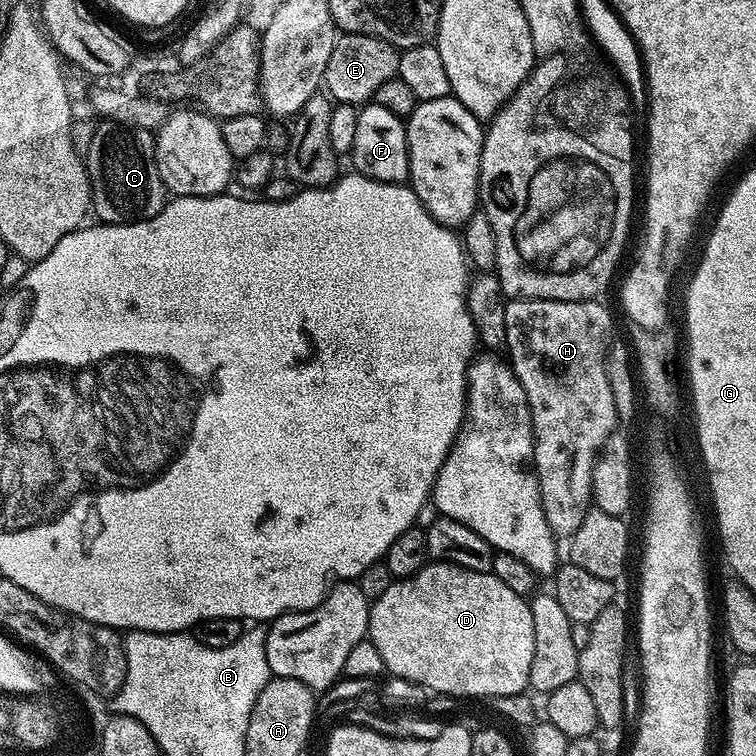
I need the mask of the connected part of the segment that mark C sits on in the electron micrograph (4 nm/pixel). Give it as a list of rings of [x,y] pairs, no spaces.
[[[100,122],[88,140],[88,156],[86,152],[88,180],[92,183],[91,211],[96,212],[95,219],[102,224],[133,224],[139,220],[154,218],[164,209],[166,189],[159,176],[156,161],[156,137],[149,129],[133,128],[127,124]]]

